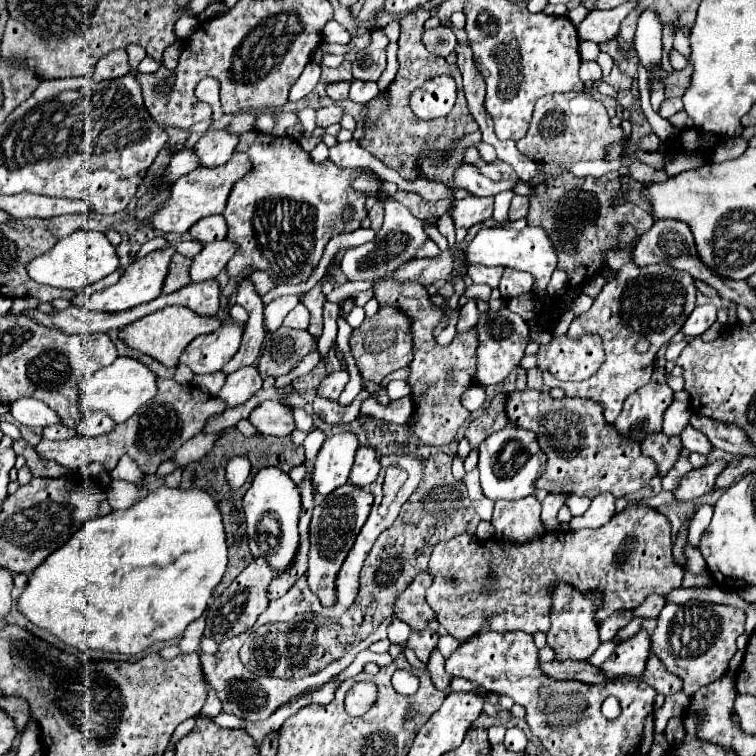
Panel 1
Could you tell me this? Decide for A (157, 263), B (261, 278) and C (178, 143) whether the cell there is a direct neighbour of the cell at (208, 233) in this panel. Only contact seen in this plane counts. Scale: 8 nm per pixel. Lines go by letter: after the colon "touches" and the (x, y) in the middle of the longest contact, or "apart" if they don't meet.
A: apart
B: apart
C: apart

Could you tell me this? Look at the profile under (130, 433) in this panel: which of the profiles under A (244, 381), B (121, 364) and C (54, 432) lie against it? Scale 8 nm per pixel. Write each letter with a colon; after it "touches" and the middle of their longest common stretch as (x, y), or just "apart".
A: touches (223, 400)
B: touches (143, 405)
C: touches (59, 440)

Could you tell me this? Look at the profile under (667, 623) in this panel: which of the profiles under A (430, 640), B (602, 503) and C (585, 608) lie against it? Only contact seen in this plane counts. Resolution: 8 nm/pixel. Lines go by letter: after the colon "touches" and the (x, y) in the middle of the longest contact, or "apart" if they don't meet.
A: apart
B: apart
C: apart

